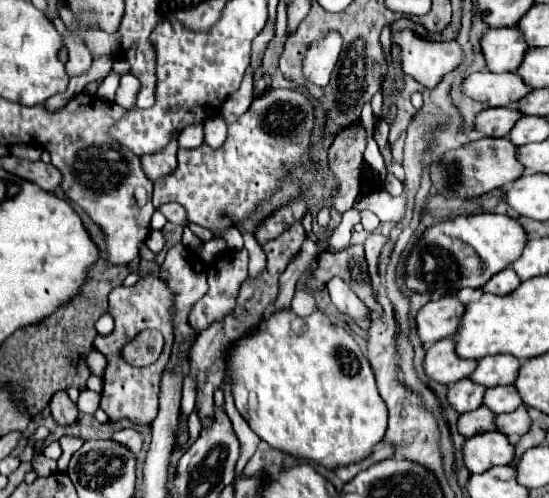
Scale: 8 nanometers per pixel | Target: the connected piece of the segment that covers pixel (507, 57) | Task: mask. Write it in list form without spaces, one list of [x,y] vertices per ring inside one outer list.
[[[517,27],[489,29],[481,37],[485,69],[491,73],[515,71],[523,59],[527,43]]]

